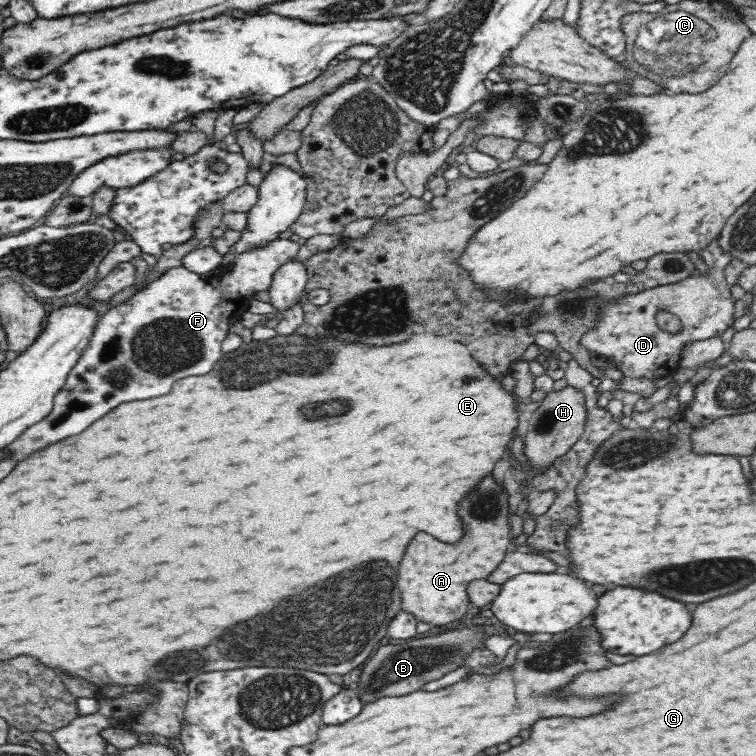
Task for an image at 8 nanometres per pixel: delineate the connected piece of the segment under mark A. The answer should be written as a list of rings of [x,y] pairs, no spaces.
[[[486,476],[458,506],[464,524],[464,538],[460,542],[446,544],[424,532],[416,534],[400,562],[398,574],[398,590],[402,592],[404,610],[436,629],[466,614],[471,615],[474,611],[467,595],[467,584],[486,578],[512,548],[508,510],[510,504],[504,486],[492,476]]]

